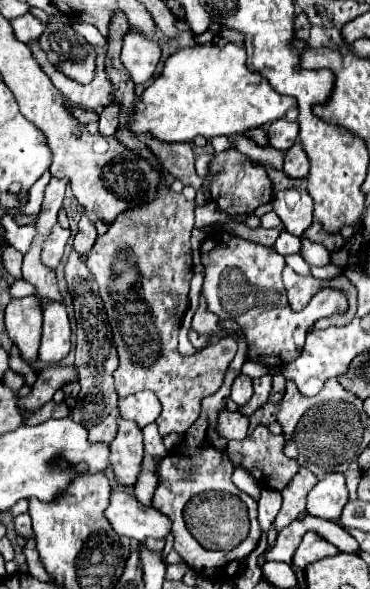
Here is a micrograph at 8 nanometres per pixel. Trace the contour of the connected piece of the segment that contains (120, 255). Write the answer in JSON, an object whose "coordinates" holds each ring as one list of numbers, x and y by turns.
{"coordinates":[[160,185,152,201,144,201,142,205,124,211,124,215,118,215,116,223,112,223,104,235,96,237,96,243,86,259,86,265,100,287,100,297,118,349,120,363,114,371,116,393,124,399,138,391,152,391,162,403,162,413,156,421,162,437,172,431,182,435,184,429,196,421,200,401,220,389,224,373,238,349,234,339,218,339,218,343,200,349,194,357,182,357,178,353,178,329,188,309,188,287,192,279,190,231,194,227,194,207,194,201,186,201,182,193,174,193,168,185]]}

